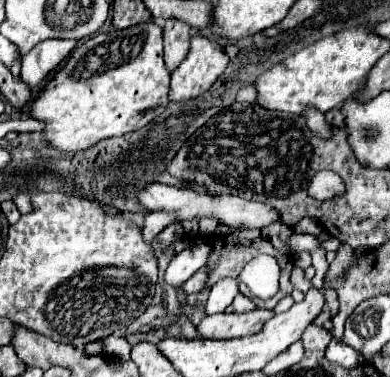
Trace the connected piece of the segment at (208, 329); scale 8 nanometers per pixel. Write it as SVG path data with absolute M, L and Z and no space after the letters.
M252 310L246 314L214 314L214 316L206 316L198 326L198 336L200 338L208 338L208 340L230 340L230 338L242 338L242 336L250 336L256 334L258 330L262 330L264 322L274 316L274 312L270 310Z

